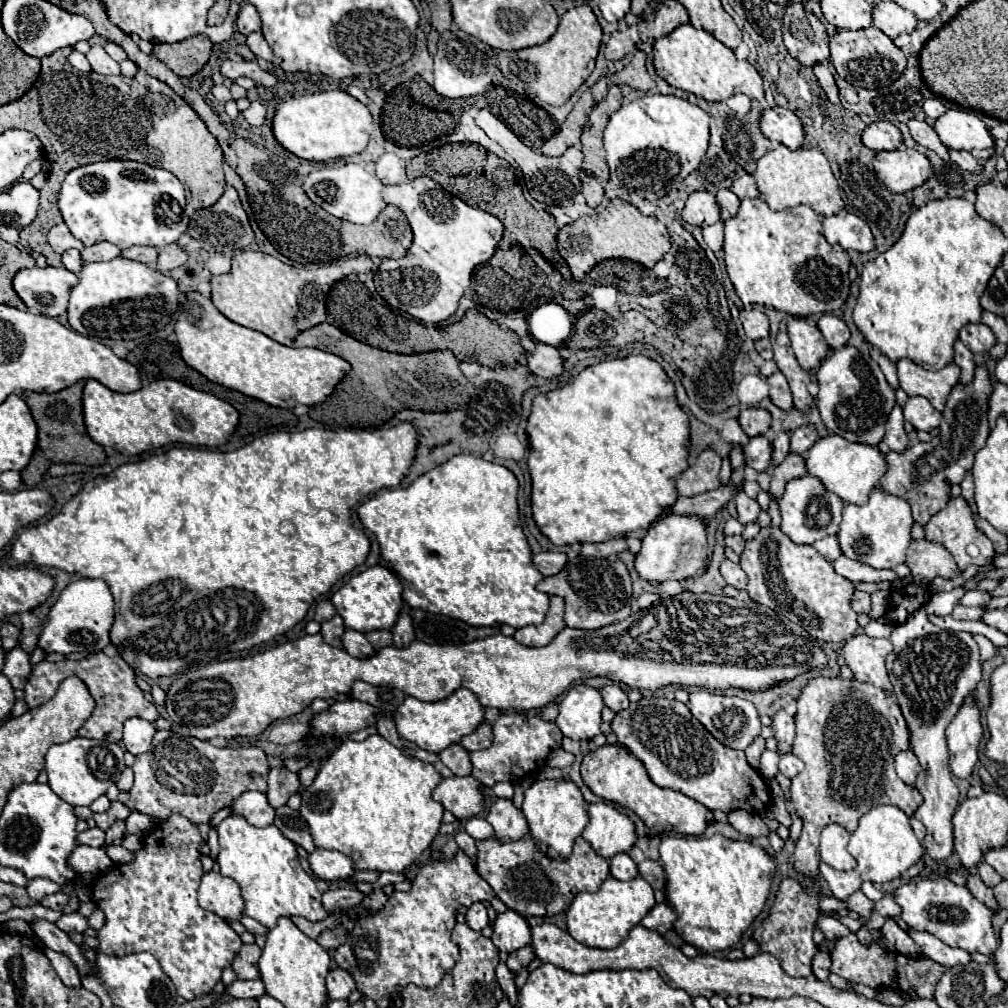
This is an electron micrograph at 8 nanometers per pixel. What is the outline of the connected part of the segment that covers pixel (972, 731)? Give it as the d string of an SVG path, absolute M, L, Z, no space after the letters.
M977 702L961 704L959 712L947 726L947 746L949 746L949 766L957 778L969 778L973 766L977 764L977 748L983 738L981 708Z

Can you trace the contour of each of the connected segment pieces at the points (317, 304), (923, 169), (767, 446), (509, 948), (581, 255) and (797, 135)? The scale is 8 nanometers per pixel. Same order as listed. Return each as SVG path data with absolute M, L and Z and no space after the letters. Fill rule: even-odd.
M241 250L233 256L231 272L211 278L211 302L231 322L257 330L279 344L293 346L299 332L325 322L325 298L329 288L351 272L371 272L371 258L353 256L317 270L299 270L269 254Z
M911 148L877 152L873 166L879 180L895 194L905 194L921 186L931 172L927 156Z
M755 436L749 440L749 444L743 448L747 466L755 468L757 472L763 472L771 466L773 460L773 446L765 436Z
M505 910L497 914L491 928L493 928L491 940L501 952L511 954L517 948L523 948L531 942L531 932L525 918L513 910Z
M613 198L605 202L605 206L593 216L583 216L567 226L563 226L557 234L557 250L565 258L571 268L575 280L583 280L583 276L599 262L609 258L627 258L643 264L645 268L653 268L657 260L669 252L669 232L667 228L653 216L643 216L635 206Z
M769 108L761 116L761 132L765 138L797 150L803 144L801 120L789 108Z

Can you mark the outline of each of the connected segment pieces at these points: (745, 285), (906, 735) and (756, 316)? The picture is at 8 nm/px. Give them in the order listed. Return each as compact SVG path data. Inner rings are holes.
M741 200L741 208L737 216L725 220L725 266L727 274L735 286L737 296L743 300L743 304L761 304L761 306L773 306L775 310L787 312L791 316L813 316L819 312L833 312L843 306L847 294L849 294L849 266L851 256L831 246L821 230L819 216L809 206L795 206L783 212L773 212L765 200Z
M841 676L813 678L797 698L795 726L797 736L791 752L805 764L805 770L791 778L791 802L803 820L803 832L795 848L795 868L803 874L815 876L819 866L819 836L827 824L835 822L853 832L857 820L879 804L893 804L907 816L913 816L913 812L923 804L923 796L915 786L907 786L893 768L895 756L901 750L911 750L911 732L893 692L859 680L845 680Z
M743 310L741 322L749 338L767 338L769 336L769 318L761 310Z

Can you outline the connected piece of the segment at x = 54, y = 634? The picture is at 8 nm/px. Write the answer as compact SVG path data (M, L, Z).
M75 578L59 596L49 612L49 620L39 638L45 652L101 652L111 644L111 626L115 622L115 600L109 586L99 578Z

